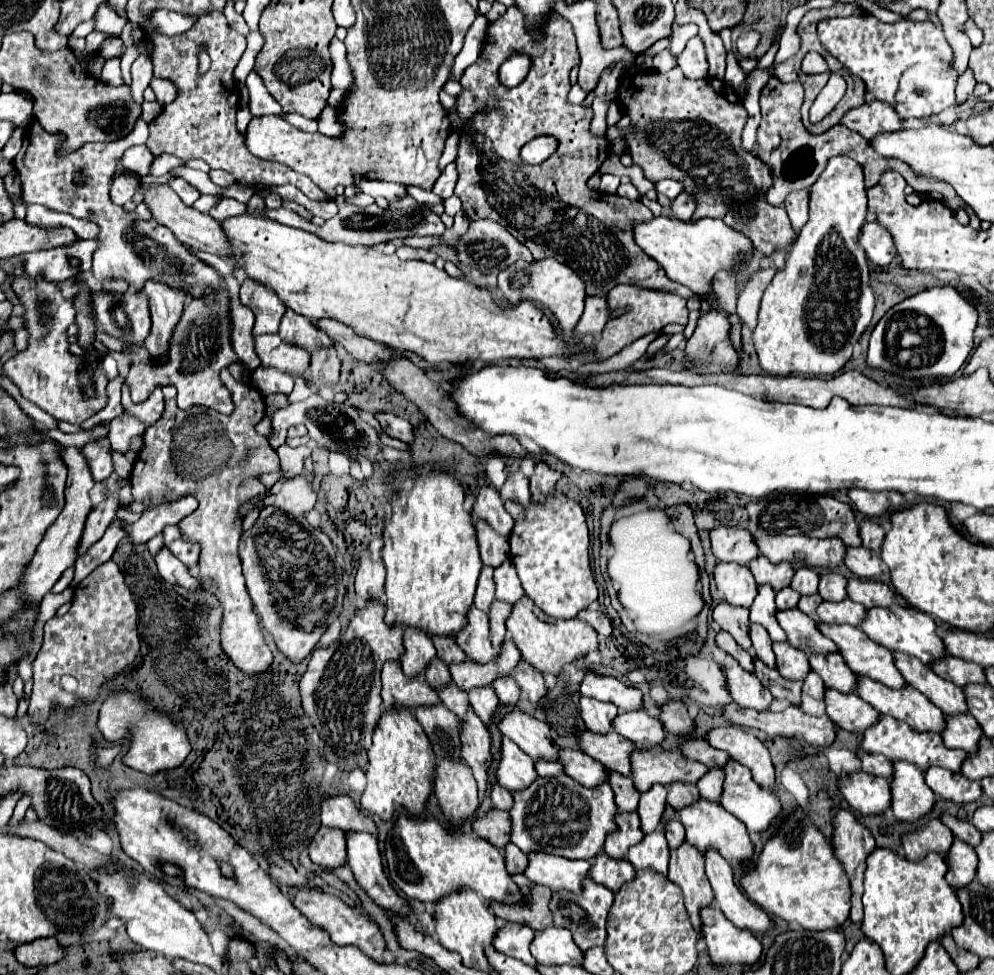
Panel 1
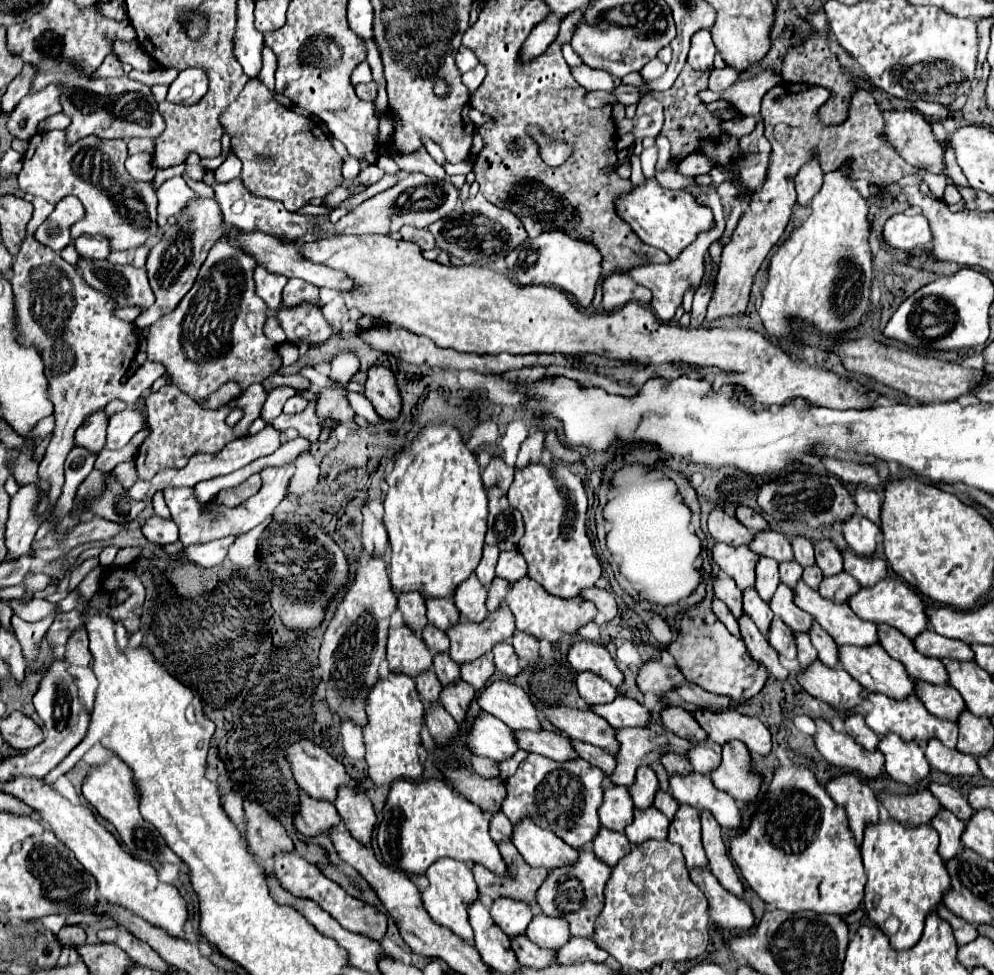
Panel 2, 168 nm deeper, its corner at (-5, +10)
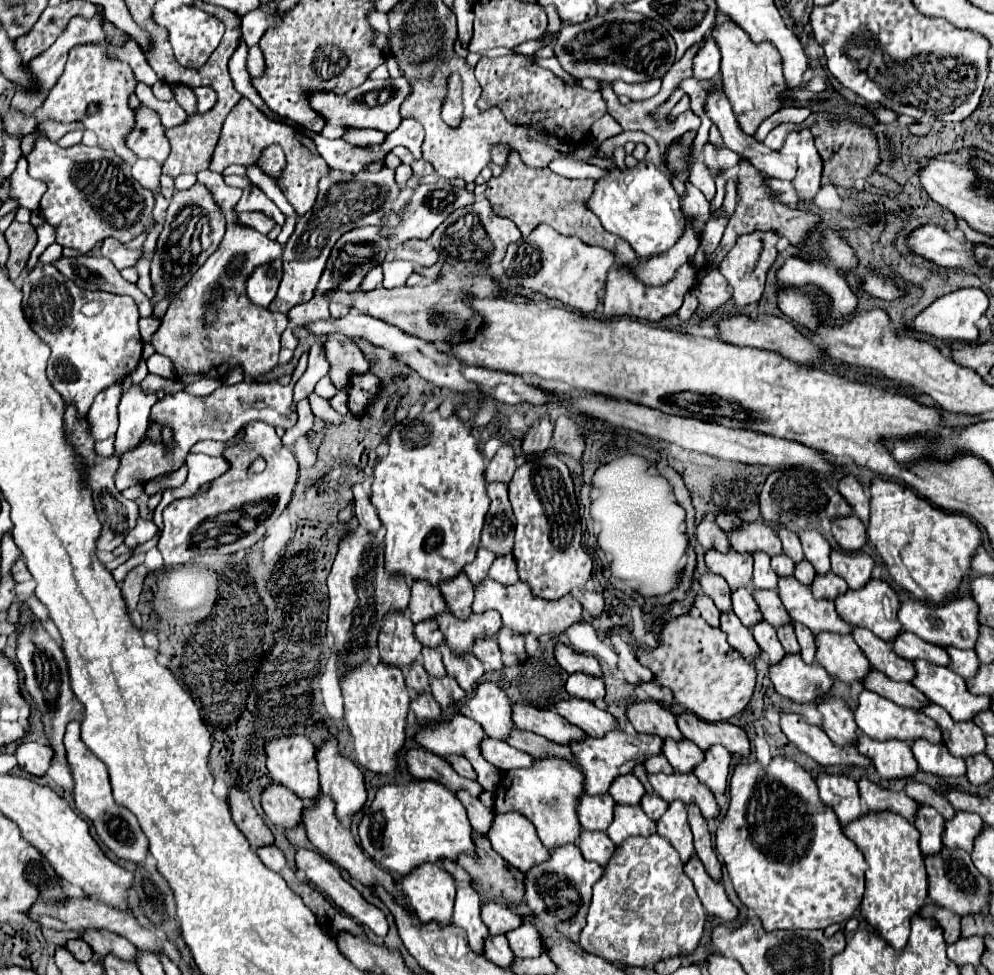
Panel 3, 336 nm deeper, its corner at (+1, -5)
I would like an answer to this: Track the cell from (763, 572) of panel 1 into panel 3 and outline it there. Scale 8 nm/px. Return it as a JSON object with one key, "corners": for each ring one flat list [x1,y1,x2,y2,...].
{"corners":[[764,522,758,524,746,524,736,532,730,532,730,544,736,552,766,552,768,556,782,554,782,544,778,540,778,534]]}

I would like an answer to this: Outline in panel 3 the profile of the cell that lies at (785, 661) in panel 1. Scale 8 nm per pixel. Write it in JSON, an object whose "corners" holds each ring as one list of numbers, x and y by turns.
{"corners":[[760,622,752,628,752,634,754,634,754,640,760,646,760,650,768,654,770,664,776,664,778,660,782,660,782,656,786,652,784,652,784,648,776,636,776,628,772,628,768,622]]}

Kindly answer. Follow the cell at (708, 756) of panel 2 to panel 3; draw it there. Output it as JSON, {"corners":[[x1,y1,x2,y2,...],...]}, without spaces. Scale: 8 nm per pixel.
{"corners":[[664,740,664,756,680,774,690,774,704,760,704,752,690,740,678,744,674,740]]}

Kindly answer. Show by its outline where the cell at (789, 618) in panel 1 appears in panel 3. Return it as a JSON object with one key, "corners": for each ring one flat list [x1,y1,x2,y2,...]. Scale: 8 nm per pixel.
{"corners":[[752,590,752,594,754,594,754,600,760,606,760,612,768,624,772,624,774,628,792,624,786,608,782,608,780,596,776,590,758,590,758,592]]}

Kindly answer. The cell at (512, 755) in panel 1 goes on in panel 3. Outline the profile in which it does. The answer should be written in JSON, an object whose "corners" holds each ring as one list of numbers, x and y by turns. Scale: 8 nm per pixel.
{"corners":[[456,714,452,716,446,724,432,724,432,726,426,726,424,730,420,730,416,734,416,740,430,752,446,758,446,756,464,756,470,760,470,764,474,766,476,774,478,774,478,784,486,790,486,792,492,792,496,788,496,784,500,782,500,774,498,774,498,768,494,768,494,764,490,764,484,756,482,756,482,750,480,750,480,744,482,740,486,738,486,734,482,732,482,726,462,714]]}

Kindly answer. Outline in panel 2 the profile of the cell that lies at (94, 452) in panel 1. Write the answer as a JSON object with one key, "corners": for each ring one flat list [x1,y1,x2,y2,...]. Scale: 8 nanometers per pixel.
{"corners":[[126,407,124,411,110,417,108,425,108,449,122,449,146,423,144,411,138,411,136,407]]}

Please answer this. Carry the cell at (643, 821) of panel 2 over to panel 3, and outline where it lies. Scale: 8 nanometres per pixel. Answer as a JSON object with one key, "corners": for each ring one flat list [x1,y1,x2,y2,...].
{"corners":[[616,806,614,822,608,828,610,840,618,846,630,836,652,836,656,824,642,812,640,806]]}

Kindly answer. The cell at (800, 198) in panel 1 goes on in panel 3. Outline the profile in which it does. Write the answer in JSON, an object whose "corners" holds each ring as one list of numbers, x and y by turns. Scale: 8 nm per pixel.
{"corners":[[808,128,800,132,792,132,786,136,782,146,784,154,794,154,798,158,798,172,794,178,794,188,802,204,810,204,820,190,822,176,822,158,814,146,814,138]]}

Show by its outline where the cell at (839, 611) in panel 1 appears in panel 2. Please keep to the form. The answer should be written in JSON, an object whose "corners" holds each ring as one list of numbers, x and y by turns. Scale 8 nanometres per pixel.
{"corners":[[844,571,834,577,824,577,818,587,820,595,828,597,830,601,846,601,852,593,856,593,856,589,860,589,860,585]]}

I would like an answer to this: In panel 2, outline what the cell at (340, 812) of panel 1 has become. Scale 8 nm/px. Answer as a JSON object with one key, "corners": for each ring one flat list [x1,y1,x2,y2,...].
{"corners":[[292,743,286,747,284,757,290,763,298,787,310,797,332,803,340,785,356,785,344,771,344,765,314,743]]}

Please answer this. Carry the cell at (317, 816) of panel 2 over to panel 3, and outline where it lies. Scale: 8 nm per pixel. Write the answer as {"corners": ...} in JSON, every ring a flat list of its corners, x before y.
{"corners":[[272,782,262,794,262,808,264,808,266,816,278,828,288,830,288,828,302,824,302,816,304,816,306,806,298,796,294,796,294,792]]}

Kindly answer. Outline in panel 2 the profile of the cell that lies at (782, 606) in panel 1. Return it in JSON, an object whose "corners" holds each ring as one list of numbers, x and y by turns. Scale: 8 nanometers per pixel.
{"corners":[[782,561,780,563,780,579,782,583,788,583,790,587,796,585,796,581,802,577,802,565,798,561]]}

